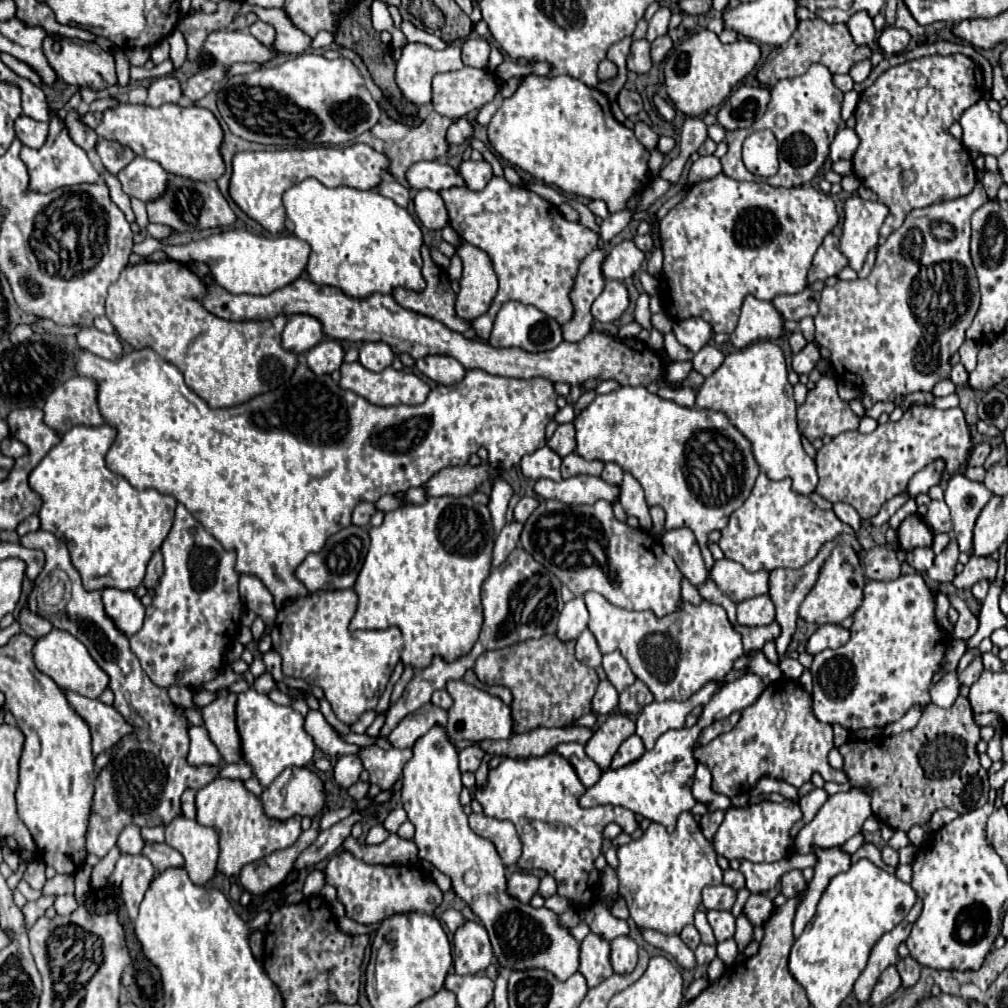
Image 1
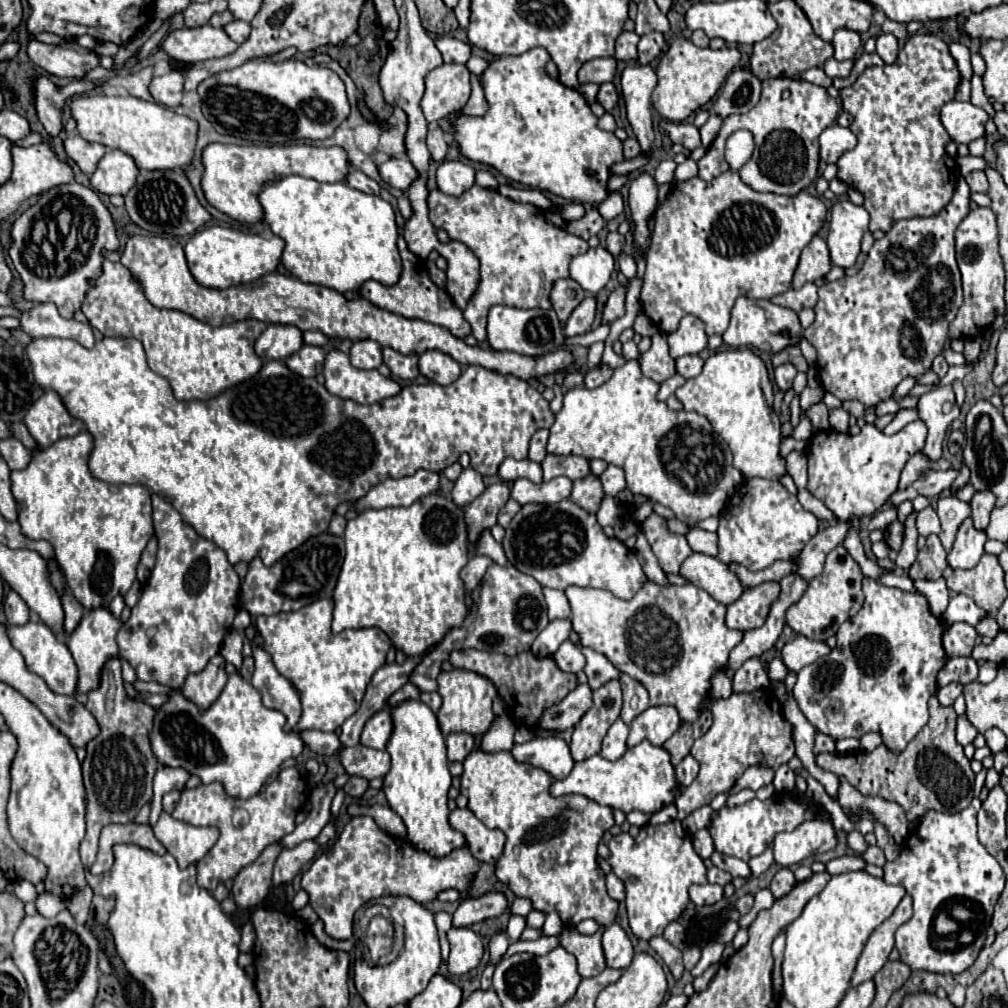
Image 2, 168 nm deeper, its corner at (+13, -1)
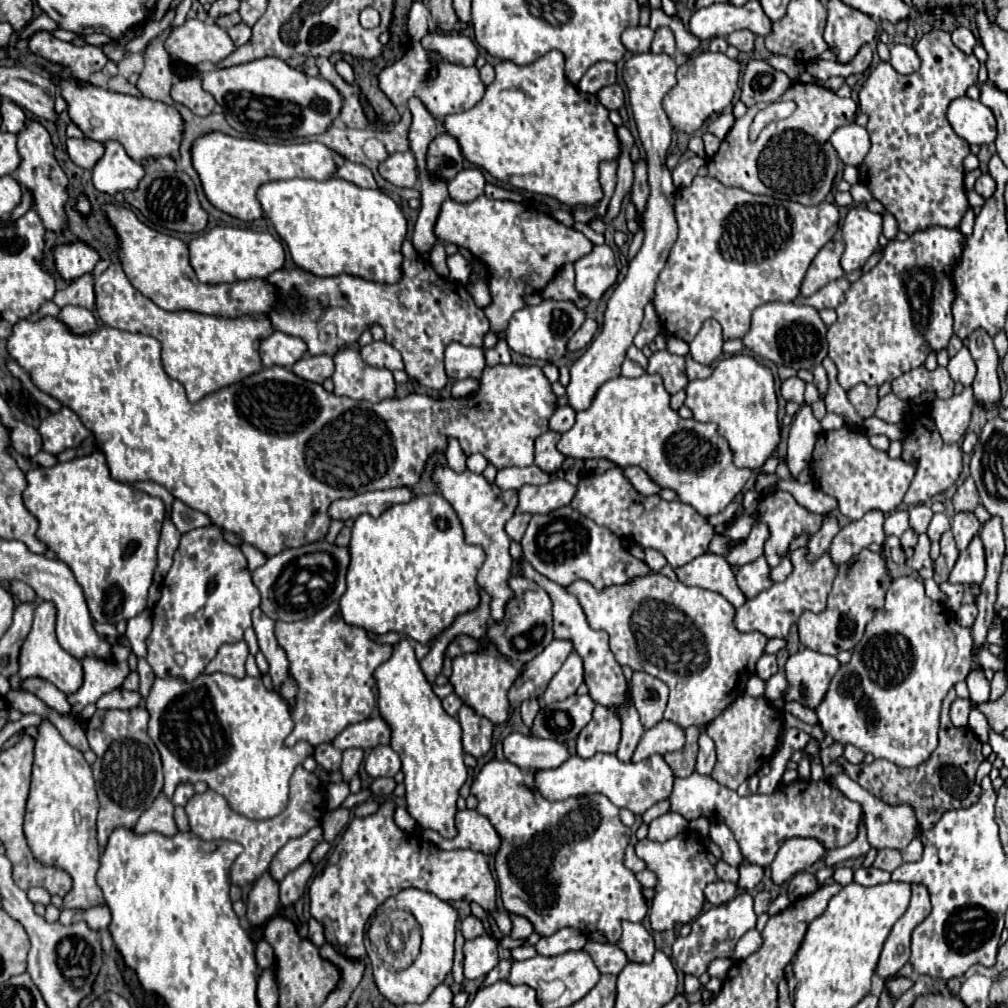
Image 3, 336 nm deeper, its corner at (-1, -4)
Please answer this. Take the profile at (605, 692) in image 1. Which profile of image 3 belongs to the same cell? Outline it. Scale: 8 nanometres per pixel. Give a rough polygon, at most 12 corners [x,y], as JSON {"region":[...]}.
{"region":[[586,696],[552,702],[534,718],[532,734],[574,740],[592,720]]}

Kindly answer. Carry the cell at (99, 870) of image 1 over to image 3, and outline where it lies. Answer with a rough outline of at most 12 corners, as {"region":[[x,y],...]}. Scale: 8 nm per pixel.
{"region":[[164,794],[140,816],[134,832],[174,836],[174,804]]}

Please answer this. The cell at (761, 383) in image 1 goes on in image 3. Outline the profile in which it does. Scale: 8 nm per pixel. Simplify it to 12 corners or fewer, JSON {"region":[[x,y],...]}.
{"region":[[734,354],[686,386],[738,468],[780,446],[770,368]]}

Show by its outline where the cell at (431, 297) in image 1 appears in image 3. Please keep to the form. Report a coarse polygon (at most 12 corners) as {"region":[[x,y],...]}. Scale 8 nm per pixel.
{"region":[[404,240],[376,284],[300,268],[268,276],[272,326],[334,356],[380,324],[410,380],[448,380],[452,342],[482,346],[466,286]]}

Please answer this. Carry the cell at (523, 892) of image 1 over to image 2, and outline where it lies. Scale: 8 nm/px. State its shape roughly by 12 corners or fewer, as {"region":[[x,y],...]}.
{"region":[[502,893],[464,899],[454,927],[498,917],[508,907]]}

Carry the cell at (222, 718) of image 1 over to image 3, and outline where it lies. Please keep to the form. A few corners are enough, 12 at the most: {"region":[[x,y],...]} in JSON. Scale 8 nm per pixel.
{"region":[[246,642],[224,644],[204,674],[244,678]]}

